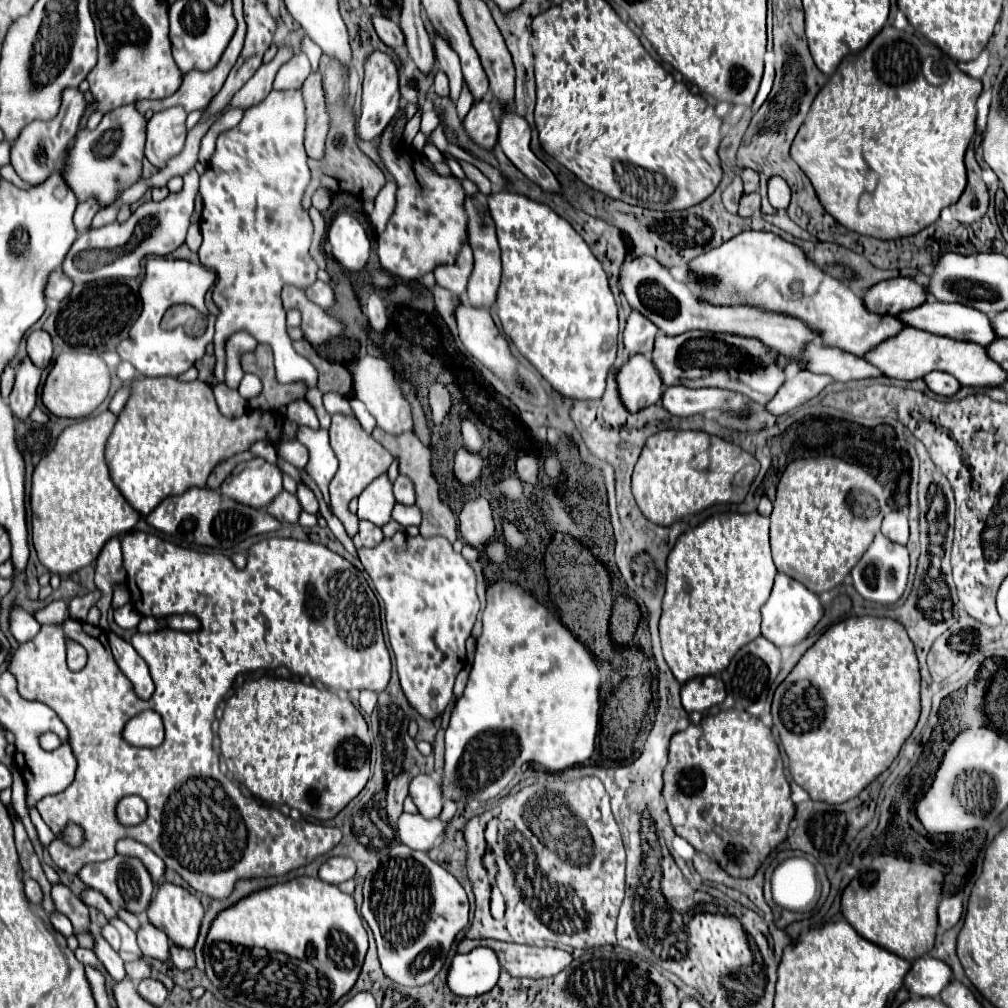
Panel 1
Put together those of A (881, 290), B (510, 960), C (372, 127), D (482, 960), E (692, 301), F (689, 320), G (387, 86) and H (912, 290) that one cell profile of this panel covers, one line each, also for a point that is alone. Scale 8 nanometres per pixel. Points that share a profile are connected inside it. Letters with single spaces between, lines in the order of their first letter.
A H
B
C G
D
E F

